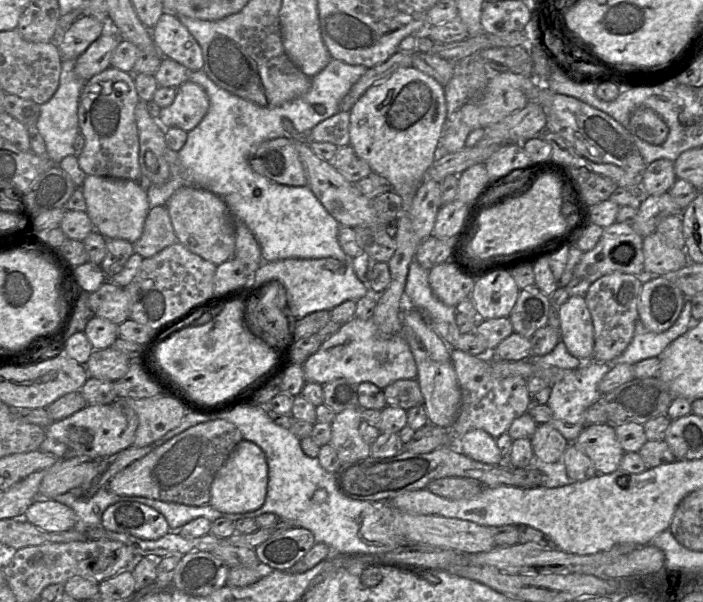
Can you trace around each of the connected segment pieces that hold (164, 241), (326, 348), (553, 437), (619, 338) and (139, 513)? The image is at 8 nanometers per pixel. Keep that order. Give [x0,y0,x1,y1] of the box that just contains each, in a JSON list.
[[133,206,178,259],[302,317,417,390],[530,423,569,464],[584,272,643,363],[100,501,170,540]]

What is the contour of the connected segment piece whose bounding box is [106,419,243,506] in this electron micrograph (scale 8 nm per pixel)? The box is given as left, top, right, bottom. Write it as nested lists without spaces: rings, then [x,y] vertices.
[[[227,420],[199,423],[119,471],[106,488],[122,496],[142,496],[189,506],[207,505],[216,473],[242,439],[237,426]]]

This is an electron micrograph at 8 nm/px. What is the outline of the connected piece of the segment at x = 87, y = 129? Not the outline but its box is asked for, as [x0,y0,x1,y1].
[76,66,142,180]

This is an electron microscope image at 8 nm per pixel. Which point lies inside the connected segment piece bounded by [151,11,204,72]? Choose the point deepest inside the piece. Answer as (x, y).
(173, 40)

